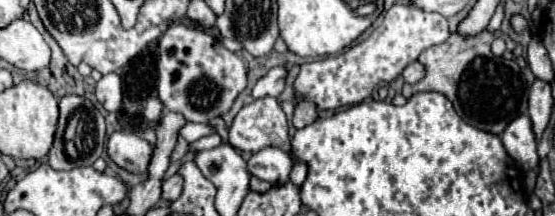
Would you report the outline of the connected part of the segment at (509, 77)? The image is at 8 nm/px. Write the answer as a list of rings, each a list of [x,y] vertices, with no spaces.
[[[483,29],[481,33],[469,35],[469,37],[461,33],[451,33],[451,37],[443,41],[441,45],[427,47],[419,55],[419,63],[425,65],[427,75],[415,85],[405,83],[403,95],[413,97],[415,93],[421,93],[421,91],[437,91],[453,103],[457,115],[465,123],[485,133],[501,135],[503,129],[515,117],[527,113],[527,81],[517,61],[495,57],[491,53],[493,39],[495,39],[495,33],[489,29]]]

